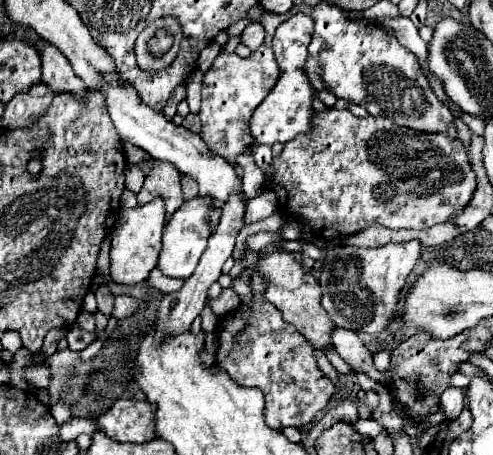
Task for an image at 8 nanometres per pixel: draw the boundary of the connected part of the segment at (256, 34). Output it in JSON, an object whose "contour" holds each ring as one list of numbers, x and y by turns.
{"contour":[[250,23,244,31,242,31,242,43,246,45,246,47,250,47,252,51,256,51,256,47,260,47,262,45,262,41,264,41,264,27,260,25,260,23]]}

